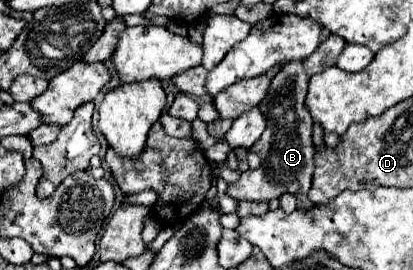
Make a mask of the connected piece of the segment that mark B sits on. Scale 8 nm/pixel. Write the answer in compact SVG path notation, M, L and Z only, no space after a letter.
M329 35L321 47L309 55L309 59L303 59L301 63L287 63L271 81L269 95L261 101L261 111L265 111L267 117L267 129L261 135L261 139L251 147L261 157L261 165L257 169L249 169L239 175L235 183L227 185L227 195L237 201L271 201L279 199L283 193L293 193L297 197L297 205L301 209L309 209L311 201L307 197L307 191L311 189L311 179L315 171L315 147L311 141L313 133L313 119L309 111L305 111L305 91L303 91L303 73L307 77L319 73L319 69L333 67L345 49L345 39L339 35Z

